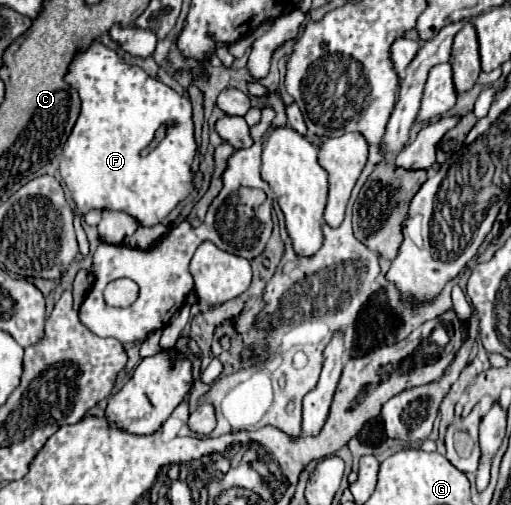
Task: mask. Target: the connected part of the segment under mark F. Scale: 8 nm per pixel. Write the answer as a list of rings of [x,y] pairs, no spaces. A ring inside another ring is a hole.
[[[93,41],[85,53],[79,53],[79,57],[75,57],[69,73],[65,75],[65,81],[81,97],[81,115],[65,143],[61,159],[61,177],[71,191],[77,209],[81,213],[87,213],[89,209],[113,209],[129,213],[139,221],[139,225],[157,225],[191,189],[191,161],[195,157],[197,145],[193,139],[189,99],[177,95],[171,87],[149,77],[141,67],[123,63],[115,51],[109,51],[99,41]],[[165,121],[177,121],[177,125],[167,131],[157,147],[149,149],[155,139],[155,131]]]

